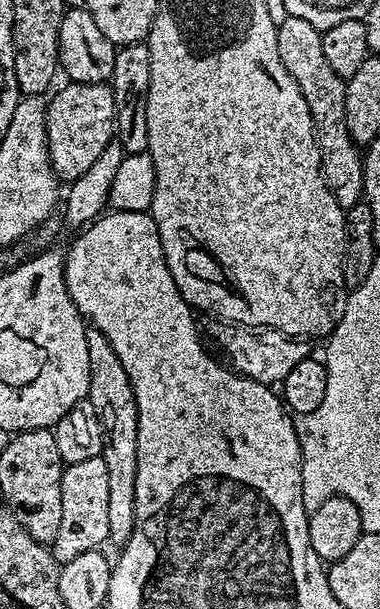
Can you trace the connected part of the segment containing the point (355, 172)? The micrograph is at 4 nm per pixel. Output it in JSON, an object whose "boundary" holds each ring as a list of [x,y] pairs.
{"boundary":[[[289,16],[283,22],[277,23],[277,27],[280,60],[284,60],[288,76],[292,76],[300,92],[304,92],[304,100],[308,100],[308,112],[312,112],[314,128],[318,135],[318,151],[322,157],[322,178],[326,181],[328,192],[336,196],[336,204],[340,204],[340,208],[345,212],[364,198],[364,154],[352,140],[344,120],[345,81],[336,76],[336,72],[332,72],[328,59],[324,57],[322,31],[308,24],[308,20]]]}

